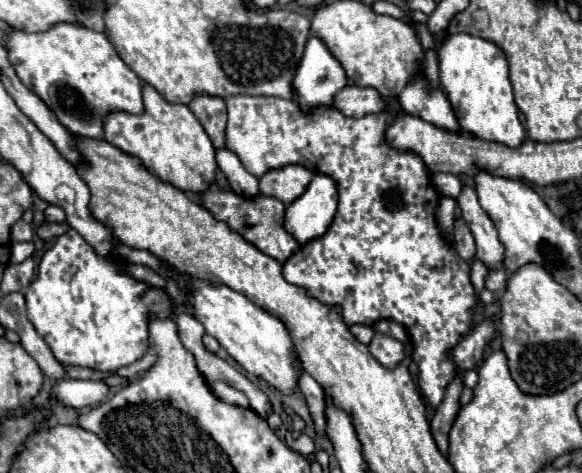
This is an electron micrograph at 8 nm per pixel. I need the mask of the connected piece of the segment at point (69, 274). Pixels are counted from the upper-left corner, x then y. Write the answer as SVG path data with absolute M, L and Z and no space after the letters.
M70 228L42 256L38 278L28 286L24 298L28 320L60 364L114 372L146 354L148 314L174 314L174 306L164 308L164 296L148 296L144 300L148 308L144 308L136 292L144 292L144 284L132 284L128 276L120 276L116 264L100 260L92 246Z

